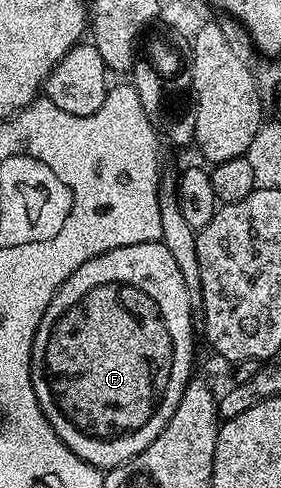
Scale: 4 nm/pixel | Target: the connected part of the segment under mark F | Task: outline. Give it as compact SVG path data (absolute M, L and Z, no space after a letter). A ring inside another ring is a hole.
M144 242L143 244L127 244L123 248L115 248L111 252L103 252L87 264L75 268L71 276L55 292L51 304L43 312L43 316L37 325L37 331L33 337L33 347L29 353L29 379L35 392L35 400L43 412L45 419L55 430L55 436L71 448L79 460L96 466L102 471L108 472L114 466L129 462L143 448L147 448L163 432L163 428L171 420L175 408L185 391L185 385L191 381L189 374L193 370L193 333L195 327L191 316L191 304L187 296L187 287L183 282L182 273L175 264L164 244L160 242Z

